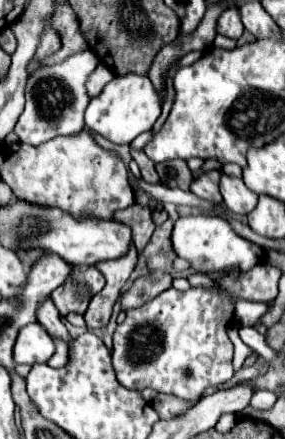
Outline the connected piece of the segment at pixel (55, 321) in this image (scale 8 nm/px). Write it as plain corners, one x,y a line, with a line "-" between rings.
47,299
47,301
39,307
37,317
39,317
39,323
47,329
49,335
53,335
53,337
57,337
57,339
63,339
63,341
67,343
67,347
71,347
73,337
71,337
69,331
65,329
65,325
63,325
63,321
61,321
61,315
59,315
59,311
55,309
55,305
53,305
51,299

